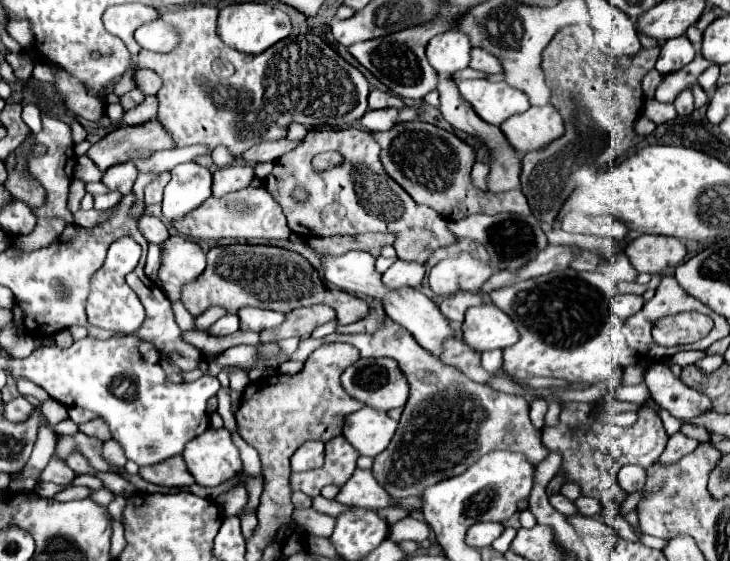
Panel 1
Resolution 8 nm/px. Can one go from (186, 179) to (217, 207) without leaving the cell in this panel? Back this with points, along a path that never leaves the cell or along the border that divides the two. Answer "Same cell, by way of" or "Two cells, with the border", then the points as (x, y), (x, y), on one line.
Two cells, with the border (172, 222), (184, 218), (191, 210), (197, 209), (197, 206), (203, 204), (212, 195)

